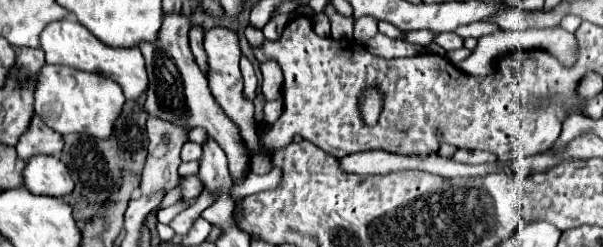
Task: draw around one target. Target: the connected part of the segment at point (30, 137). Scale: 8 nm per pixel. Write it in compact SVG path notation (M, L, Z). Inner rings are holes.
M34 114L28 132L16 144L16 152L22 160L30 160L30 156L38 156L38 154L60 156L62 154L62 144L64 144L62 136L58 132L54 132L52 128L48 128L40 120L40 116Z

